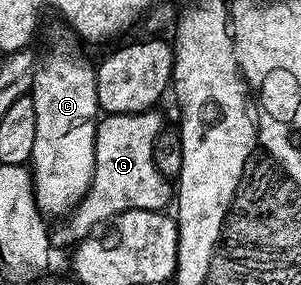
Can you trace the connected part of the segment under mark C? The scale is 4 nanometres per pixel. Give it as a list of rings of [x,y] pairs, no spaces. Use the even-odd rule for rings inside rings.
[[[59,24],[48,29],[48,54],[44,61],[42,57],[42,67],[37,68],[30,94],[34,103],[34,151],[30,162],[33,193],[38,209],[48,219],[67,218],[90,187],[96,166],[96,120],[101,112],[93,62],[84,58],[84,53],[80,50],[82,41],[76,30],[69,29],[67,24]]]

